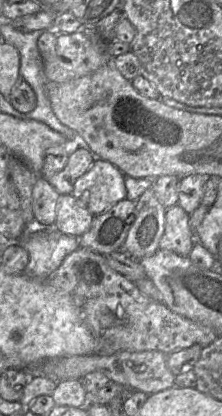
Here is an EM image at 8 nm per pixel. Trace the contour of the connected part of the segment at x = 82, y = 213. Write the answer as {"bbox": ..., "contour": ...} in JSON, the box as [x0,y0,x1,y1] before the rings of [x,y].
{"bbox":[54,194,94,237],"contour":[[[72,194],[60,195],[54,227],[63,234],[80,237],[89,230],[94,215]]]}

